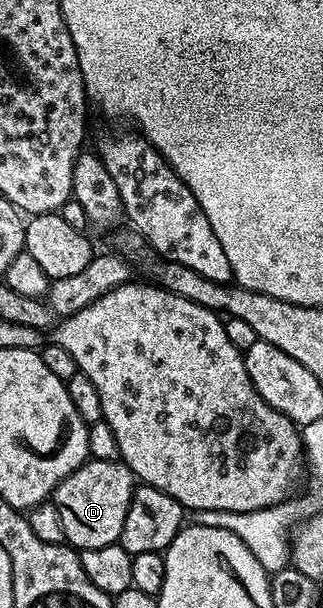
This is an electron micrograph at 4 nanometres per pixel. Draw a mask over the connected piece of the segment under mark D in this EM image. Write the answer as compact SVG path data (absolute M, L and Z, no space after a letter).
M94 460L85 461L79 470L67 474L63 482L53 492L51 501L59 510L60 521L63 526L64 543L80 550L94 548L95 546L111 546L120 541L123 534L123 522L127 522L127 510L131 506L131 498L135 487L135 477L132 470L117 460Z

